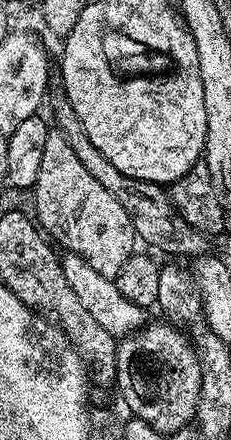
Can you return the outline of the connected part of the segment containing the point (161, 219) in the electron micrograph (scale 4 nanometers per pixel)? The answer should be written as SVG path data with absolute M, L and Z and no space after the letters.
M64 100L58 102L56 129L64 134L71 144L71 148L75 148L75 156L79 156L79 160L83 160L87 172L91 172L91 176L95 176L95 180L99 180L99 184L103 184L103 188L107 188L107 192L111 192L111 196L115 196L115 200L119 200L119 204L123 204L123 208L127 208L127 216L131 216L131 224L138 239L142 243L145 241L147 245L154 246L154 248L149 247L154 251L162 250L163 253L169 254L165 256L177 256L173 254L204 255L206 253L206 235L200 234L195 228L191 228L191 224L187 224L187 220L183 220L183 216L179 214L175 204L169 199L168 189L156 186L153 182L144 182L135 180L131 176L123 176L123 172L119 172L119 168L115 168L115 164L111 164L111 160L107 160L107 156L103 156L103 152L99 152L99 148L95 148L95 144L91 144L91 140L87 140L87 132L83 132L83 124L79 124L79 116L75 116L71 104Z

